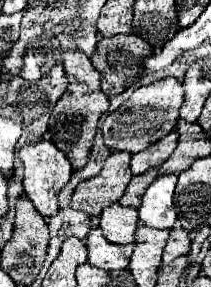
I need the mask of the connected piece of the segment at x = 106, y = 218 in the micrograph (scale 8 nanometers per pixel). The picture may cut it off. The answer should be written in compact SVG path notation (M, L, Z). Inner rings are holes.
M118 202L108 206L100 216L100 230L112 244L134 242L136 228L138 228L138 212L134 208L124 208Z

